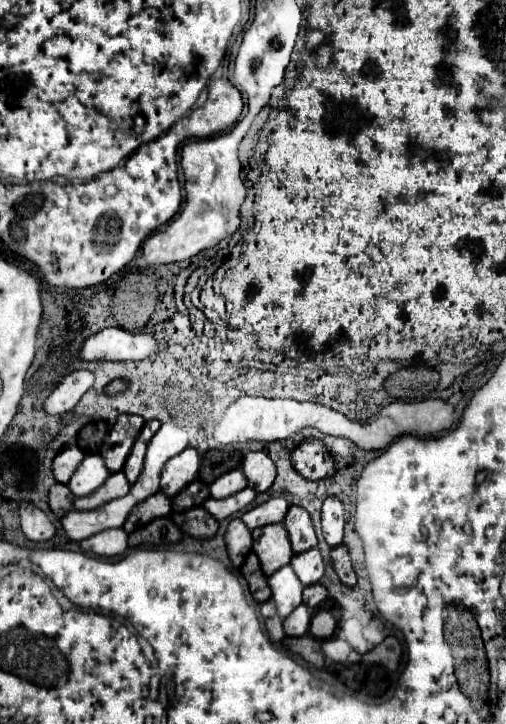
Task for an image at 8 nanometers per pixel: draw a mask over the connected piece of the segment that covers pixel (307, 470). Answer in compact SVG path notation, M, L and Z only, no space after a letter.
M306 440L290 454L292 466L308 480L328 478L336 472L336 464L320 440Z

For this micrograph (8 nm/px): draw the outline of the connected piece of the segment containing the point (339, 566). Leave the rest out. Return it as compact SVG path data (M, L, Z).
M342 544L342 546L336 546L332 548L330 552L330 560L332 560L332 566L340 578L340 582L348 588L352 588L356 584L356 574L352 570L352 564L350 564L350 556L348 556L348 548Z

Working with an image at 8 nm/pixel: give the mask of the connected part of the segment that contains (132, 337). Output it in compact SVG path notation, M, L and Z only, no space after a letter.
M104 328L84 340L82 360L144 360L158 352L152 334L126 332L122 328Z

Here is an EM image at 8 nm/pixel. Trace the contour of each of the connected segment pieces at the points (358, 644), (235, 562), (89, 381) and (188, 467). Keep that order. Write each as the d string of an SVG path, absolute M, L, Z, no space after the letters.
M348 618L346 622L342 622L340 636L344 640L348 640L348 644L352 644L352 648L356 648L356 652L360 652L360 654L368 652L368 642L362 636L362 624L356 618Z
M234 518L226 530L226 548L228 548L228 556L234 568L240 568L244 558L248 556L248 552L252 550L252 534L246 528L246 524L240 518Z
M76 370L68 374L44 400L42 408L46 414L64 414L74 410L84 392L94 384L94 374L88 370Z
M186 448L168 464L164 464L160 474L160 492L164 492L168 498L174 498L186 484L190 484L198 472L200 458L194 448Z

